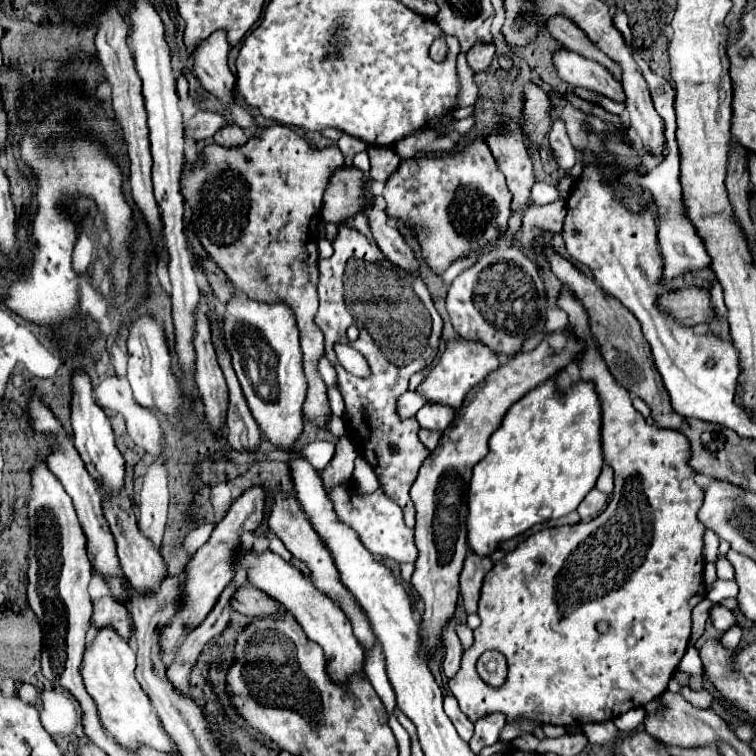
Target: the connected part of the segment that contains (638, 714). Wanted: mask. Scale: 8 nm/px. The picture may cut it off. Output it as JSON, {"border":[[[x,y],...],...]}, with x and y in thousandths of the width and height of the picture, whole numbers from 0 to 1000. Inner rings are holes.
{"border":[[[844,935],[844,938],[833,938],[831,943],[815,948],[815,951],[812,951],[812,959],[815,959],[820,967],[833,970],[833,967],[839,967],[849,954],[852,954],[852,938]]]}

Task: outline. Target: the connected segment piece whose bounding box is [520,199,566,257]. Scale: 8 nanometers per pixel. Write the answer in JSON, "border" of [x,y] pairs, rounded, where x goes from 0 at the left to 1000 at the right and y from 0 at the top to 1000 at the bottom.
{"border":[[[738,263],[735,269],[717,271],[717,274],[698,274],[693,279],[693,290],[690,290],[693,308],[688,311],[688,319],[693,321],[693,332],[698,340],[704,340],[704,335],[706,335],[704,300],[712,300],[717,306],[743,306],[746,284],[749,284],[749,266],[746,263]]]}

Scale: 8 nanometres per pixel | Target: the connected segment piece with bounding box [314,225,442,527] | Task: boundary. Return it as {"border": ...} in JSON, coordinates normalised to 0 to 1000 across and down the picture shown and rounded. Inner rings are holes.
{"border":[[[450,298],[447,313],[439,321],[442,337],[437,343],[423,343],[423,374],[421,374],[421,396],[423,406],[415,419],[415,427],[429,440],[431,472],[442,483],[447,493],[447,515],[458,533],[458,546],[481,544],[481,570],[474,570],[471,578],[474,597],[492,615],[500,636],[505,639],[511,655],[529,665],[534,676],[534,687],[540,697],[550,694],[550,676],[542,660],[542,644],[558,618],[561,607],[569,602],[569,594],[553,581],[553,557],[550,554],[529,554],[524,549],[524,528],[540,515],[540,501],[545,493],[569,485],[574,472],[579,470],[579,454],[585,443],[585,422],[579,417],[577,427],[571,422],[574,398],[563,374],[556,366],[548,366],[537,358],[521,353],[513,343],[508,343],[505,332],[497,324],[489,324],[487,316],[460,300]],[[460,348],[471,356],[460,361]],[[471,430],[476,435],[476,446],[466,454],[489,480],[492,496],[487,501],[476,501],[460,493],[444,475],[442,456],[463,454],[458,446],[458,435]],[[521,586],[526,591],[524,599],[516,599],[513,589]]]}

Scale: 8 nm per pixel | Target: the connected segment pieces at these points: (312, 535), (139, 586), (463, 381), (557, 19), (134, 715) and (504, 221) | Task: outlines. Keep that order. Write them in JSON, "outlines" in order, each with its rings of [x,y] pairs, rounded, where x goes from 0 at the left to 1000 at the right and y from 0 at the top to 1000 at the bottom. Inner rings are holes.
{"outlines":[[[[365,652],[362,660],[365,660],[365,665],[360,668],[360,676],[357,676],[357,684],[354,684],[357,700],[365,705],[365,710],[378,721],[378,726],[381,726],[392,739],[397,739],[397,742],[402,742],[402,745],[407,747],[407,753],[410,753],[410,758],[413,758],[410,766],[413,766],[413,771],[418,774],[418,779],[423,779],[423,782],[426,782],[429,787],[434,787],[442,798],[450,800],[450,806],[458,811],[458,816],[463,819],[463,824],[466,824],[466,829],[468,829],[468,840],[471,840],[474,851],[476,851],[481,858],[492,858],[492,856],[497,853],[497,840],[495,840],[495,835],[492,835],[492,829],[489,829],[489,821],[487,821],[484,811],[479,808],[479,803],[474,800],[474,795],[468,792],[468,787],[452,774],[450,758],[447,758],[447,753],[444,753],[444,747],[442,747],[442,739],[437,737],[434,724],[429,721],[429,716],[423,713],[423,708],[418,705],[418,700],[415,700],[413,692],[407,689],[407,681],[405,681],[402,673],[397,671],[397,665],[394,665],[389,657],[378,655],[378,652]]],[[[146,655],[146,660],[135,660],[135,665],[138,665],[140,689],[143,689],[146,700],[151,702],[156,737],[159,737],[161,755],[167,761],[169,774],[175,776],[175,782],[180,782],[185,787],[201,787],[209,779],[209,774],[222,763],[222,753],[220,753],[217,737],[204,724],[204,718],[185,705],[185,700],[180,694],[180,681],[175,676],[175,665],[172,665],[169,657],[164,657],[164,655]]],[[[611,446],[608,448],[593,448],[587,467],[563,491],[563,499],[550,512],[550,520],[558,522],[566,533],[593,536],[601,544],[606,544],[611,538],[611,530],[619,522],[619,517],[627,515],[627,509],[632,509],[635,504],[640,504],[640,499],[646,493],[651,493],[653,488],[659,488],[659,485],[661,485],[659,470],[648,459],[643,459],[638,451],[611,448]]],[[[730,20],[722,28],[722,38],[730,44],[733,52],[746,57],[754,67],[759,67],[775,78],[796,83],[817,104],[817,89],[812,89],[812,83],[807,83],[807,78],[802,78],[802,73],[796,73],[786,62],[786,57],[775,49],[775,44],[757,25],[751,25],[749,20]]],[[[130,835],[127,851],[111,866],[108,898],[114,914],[122,919],[130,935],[130,948],[140,970],[151,978],[151,983],[156,983],[169,993],[180,993],[183,988],[193,985],[222,999],[238,999],[238,993],[230,991],[228,978],[217,970],[214,956],[204,943],[196,919],[180,901],[177,885],[180,885],[180,861],[153,835]]],[[[638,184],[624,187],[606,202],[532,210],[526,226],[513,237],[505,261],[516,287],[542,292],[550,300],[558,337],[574,361],[585,361],[595,348],[653,316],[648,298],[672,298],[677,266],[669,237]]]]}

